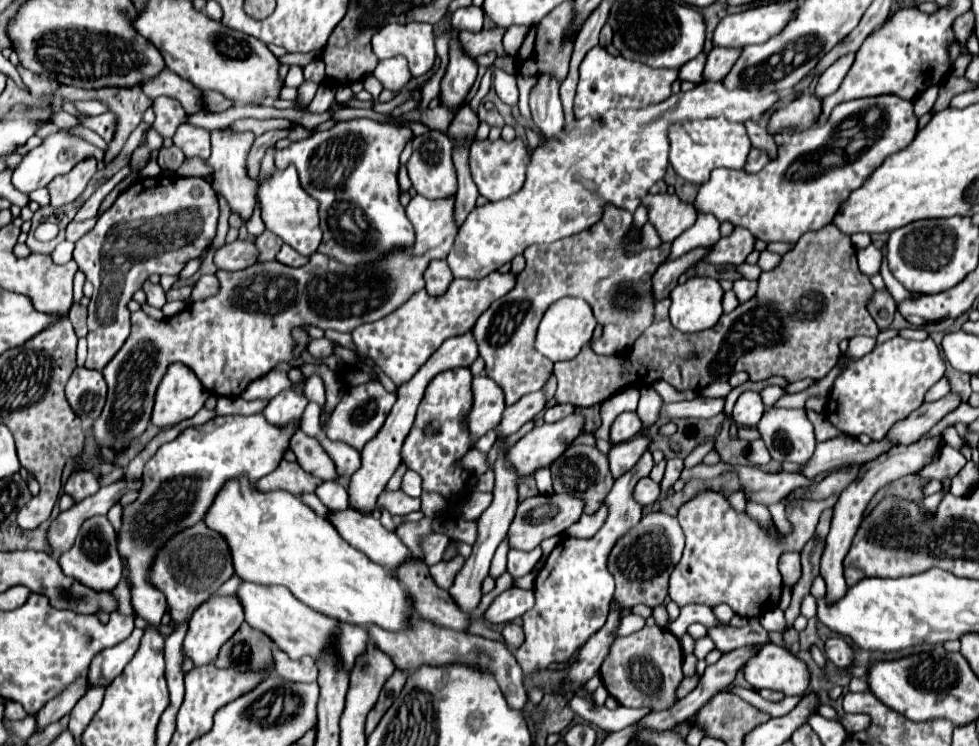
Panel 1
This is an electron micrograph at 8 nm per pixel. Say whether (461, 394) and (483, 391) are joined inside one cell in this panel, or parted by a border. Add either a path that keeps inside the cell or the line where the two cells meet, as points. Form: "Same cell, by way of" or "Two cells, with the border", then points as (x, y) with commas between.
Two cells, with the border (473, 375), (471, 383), (473, 392), (473, 406), (471, 414), (468, 416), (468, 428), (472, 431), (474, 442)

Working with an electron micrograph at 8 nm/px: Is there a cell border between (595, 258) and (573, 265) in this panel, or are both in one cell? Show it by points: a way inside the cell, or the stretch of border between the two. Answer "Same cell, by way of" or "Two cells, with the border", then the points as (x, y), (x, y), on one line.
Same cell, by way of (586, 268)

